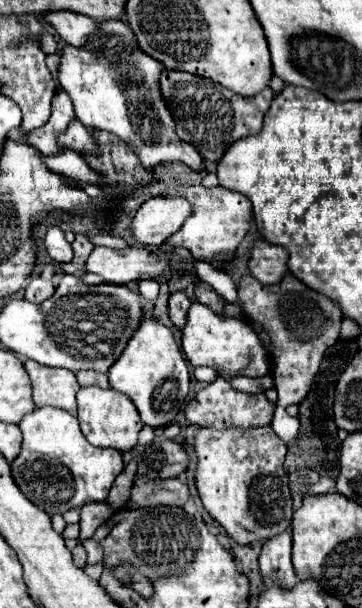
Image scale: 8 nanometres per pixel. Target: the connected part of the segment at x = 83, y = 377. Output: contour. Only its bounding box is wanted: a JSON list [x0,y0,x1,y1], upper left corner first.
[77,370,109,388]

